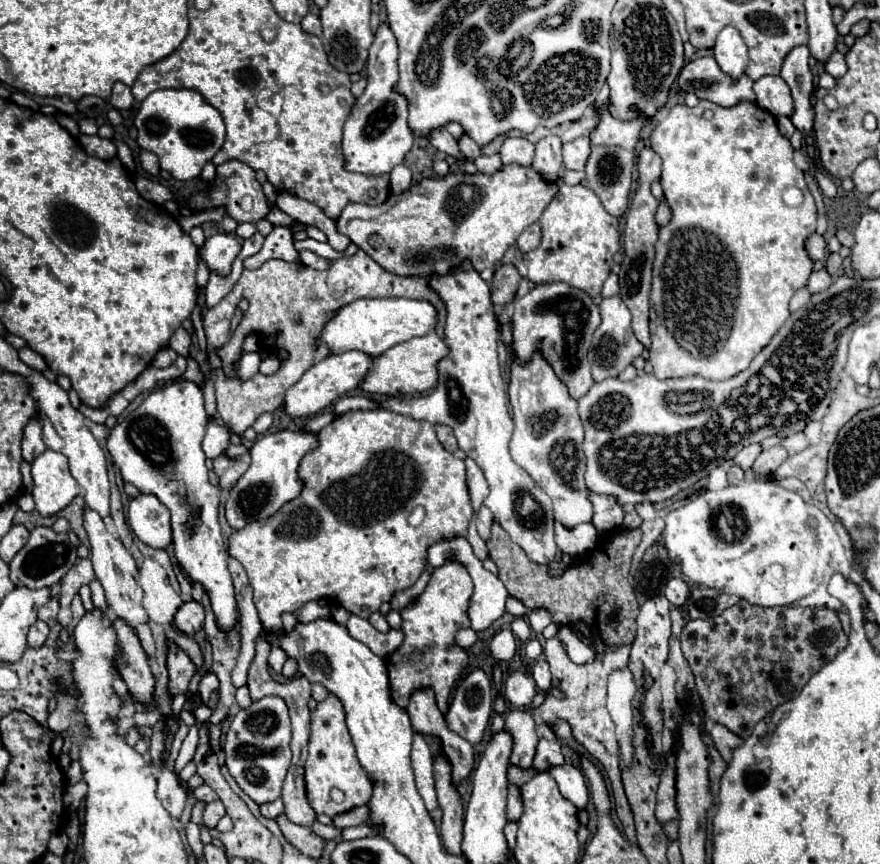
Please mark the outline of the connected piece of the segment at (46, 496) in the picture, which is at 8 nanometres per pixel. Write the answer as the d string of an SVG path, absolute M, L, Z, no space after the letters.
M46 450L32 462L34 502L40 516L54 516L64 510L76 496L78 484L68 472L68 458L64 454Z

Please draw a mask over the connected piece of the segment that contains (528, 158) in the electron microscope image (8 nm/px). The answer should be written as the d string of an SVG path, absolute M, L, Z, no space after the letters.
M508 138L500 150L504 164L520 164L530 166L534 158L534 144L526 138Z

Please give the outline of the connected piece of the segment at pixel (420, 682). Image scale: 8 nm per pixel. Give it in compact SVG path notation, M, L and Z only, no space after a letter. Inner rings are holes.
M442 566L436 568L426 590L414 602L414 606L402 610L402 630L406 634L402 646L388 658L388 674L392 696L400 706L408 704L408 694L416 686L432 686L436 690L436 700L446 714L448 696L466 668L466 652L454 644L454 636L460 628L468 628L468 598L472 596L472 578L464 566Z

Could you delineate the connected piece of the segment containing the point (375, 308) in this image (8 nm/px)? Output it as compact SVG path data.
M362 298L336 312L322 330L320 342L326 342L334 354L360 350L372 354L374 358L386 352L388 348L406 342L410 338L426 336L436 326L436 308L428 300L410 300L410 298Z

